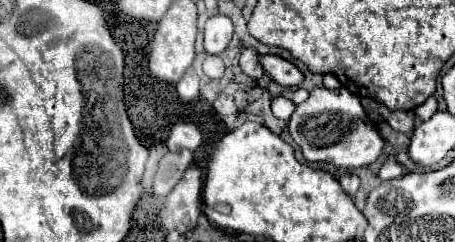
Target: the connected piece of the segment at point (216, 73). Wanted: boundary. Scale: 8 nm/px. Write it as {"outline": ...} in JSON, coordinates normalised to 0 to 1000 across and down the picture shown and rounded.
{"outline":[[[455,227],[451,236],[451,252],[446,252],[446,302],[459,326],[490,318],[490,293],[495,293],[495,269],[490,269],[490,244],[481,227]]]}

